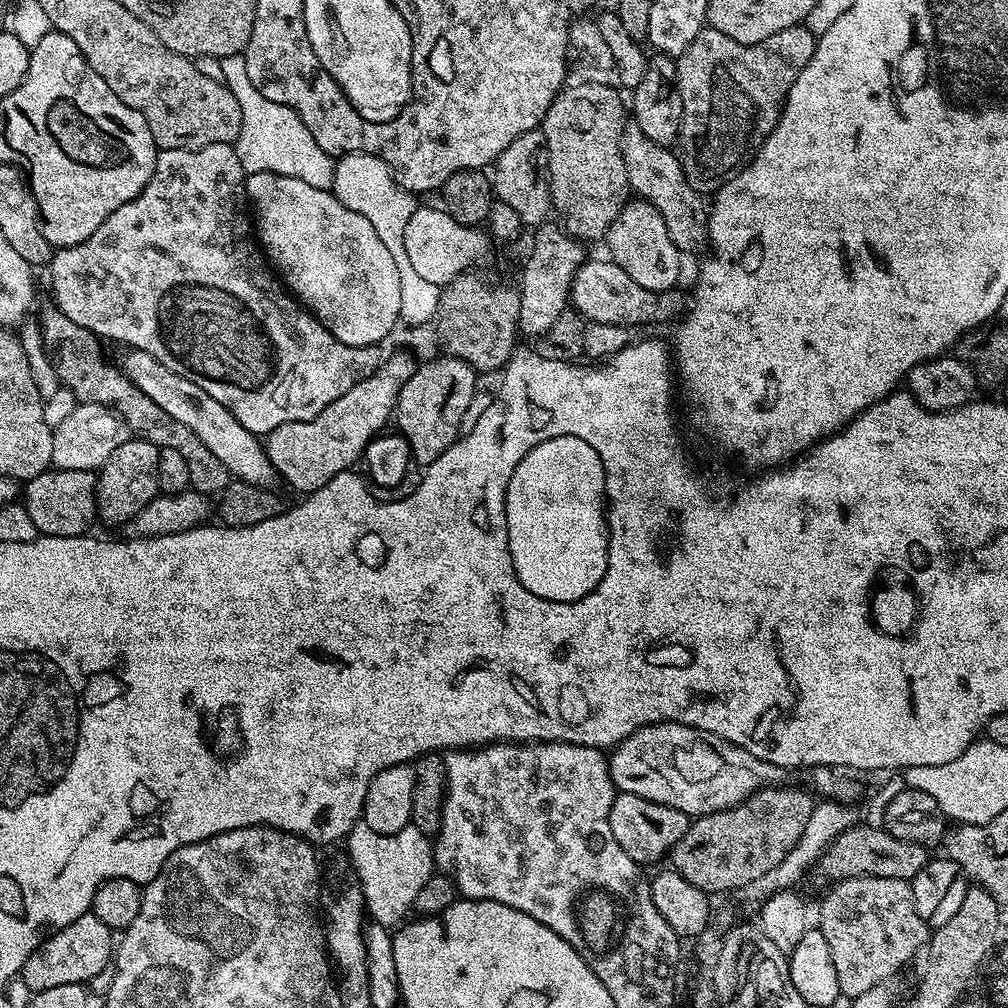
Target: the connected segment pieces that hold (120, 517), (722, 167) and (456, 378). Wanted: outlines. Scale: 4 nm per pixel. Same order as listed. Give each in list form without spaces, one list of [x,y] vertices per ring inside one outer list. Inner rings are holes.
[[[135,438],[123,442],[98,469],[96,477],[96,515],[108,524],[127,525],[161,491],[160,465],[161,449],[150,442]]]
[[[795,24],[786,30],[778,30],[778,34],[770,34],[770,38],[766,38],[757,44],[743,44],[742,42],[734,42],[734,38],[726,38],[726,34],[706,26],[700,31],[698,38],[694,38],[692,45],[679,56],[676,60],[676,85],[682,94],[682,122],[680,123],[678,137],[678,155],[682,170],[686,174],[686,182],[690,182],[690,186],[695,192],[715,194],[720,187],[733,180],[752,161],[752,157],[756,155],[757,150],[764,144],[764,139],[770,135],[774,130],[774,126],[779,122],[780,112],[784,109],[784,99],[788,97],[790,86],[794,86],[794,82],[798,78],[798,74],[806,66],[806,62],[810,62],[810,58],[816,49],[817,39],[817,33],[815,31],[812,33],[808,26]]]
[[[442,354],[426,363],[419,363],[403,384],[396,403],[394,422],[398,424],[397,431],[410,446],[411,459],[416,464],[419,463],[419,467],[425,468],[433,464],[455,440],[459,439],[462,420],[474,398],[476,379],[478,374],[468,363]]]

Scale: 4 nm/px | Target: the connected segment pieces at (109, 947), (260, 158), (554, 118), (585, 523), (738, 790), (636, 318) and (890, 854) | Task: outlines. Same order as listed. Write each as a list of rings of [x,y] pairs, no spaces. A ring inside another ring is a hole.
[[[85,921],[70,922],[70,926],[58,930],[53,936],[42,941],[34,950],[34,954],[26,958],[19,979],[24,980],[29,993],[50,990],[54,986],[87,985],[96,975],[110,968],[114,960],[113,941],[111,944],[108,940],[86,939],[86,925]]]
[[[243,55],[225,56],[220,60],[220,65],[223,83],[227,84],[234,98],[238,98],[238,106],[242,110],[242,126],[234,147],[245,173],[273,172],[310,182],[310,186],[318,189],[330,190],[334,185],[335,159],[318,146],[314,134],[306,130],[306,122],[302,122],[290,106],[270,102],[266,94],[258,94],[258,86],[254,86],[246,74]]]
[[[589,82],[569,83],[560,89],[550,110],[544,115],[542,131],[546,149],[546,175],[548,194],[553,209],[560,211],[564,219],[563,231],[577,241],[603,241],[608,227],[618,218],[630,196],[628,175],[622,158],[624,129],[626,127],[626,104],[620,101],[621,93],[610,85],[596,85]]]
[[[559,436],[558,438],[550,438],[546,442],[538,442],[538,446],[534,446],[534,450],[530,450],[526,454],[526,458],[522,458],[522,462],[518,462],[518,466],[508,483],[506,498],[504,499],[504,509],[506,510],[508,549],[510,550],[512,565],[516,571],[518,582],[522,582],[522,586],[526,586],[526,590],[530,590],[530,594],[534,594],[543,600],[574,602],[575,600],[581,600],[584,596],[588,596],[599,586],[608,569],[608,529],[610,527],[610,516],[609,513],[608,516],[604,513],[604,500],[606,504],[602,458],[598,458],[598,450],[594,450],[594,446],[590,446],[590,442],[582,442],[582,438]]]
[[[667,722],[648,724],[627,736],[621,744],[611,749],[608,756],[608,769],[617,793],[638,794],[638,798],[646,798],[662,806],[674,806],[674,810],[682,810],[682,814],[690,818],[714,814],[718,810],[738,806],[758,789],[783,785],[787,781],[784,779],[790,776],[789,769],[774,766],[750,754],[750,750],[742,750],[742,746],[734,746],[734,742],[726,742],[726,738],[718,738],[718,734],[710,734],[706,730],[698,730],[685,724]]]
[[[610,258],[603,259],[587,259],[572,277],[570,302],[583,319],[595,324],[634,328],[642,323],[666,322],[675,315],[675,318],[680,318],[687,313],[690,298],[679,287],[668,288],[662,292],[648,290],[634,281],[626,270]]]
[[[860,822],[848,828],[825,849],[814,865],[814,872],[822,879],[828,880],[827,882],[849,880],[855,876],[898,878],[911,882],[918,870],[928,864],[929,859],[929,849],[923,848],[922,845],[899,840],[883,828],[871,829],[867,824]]]

